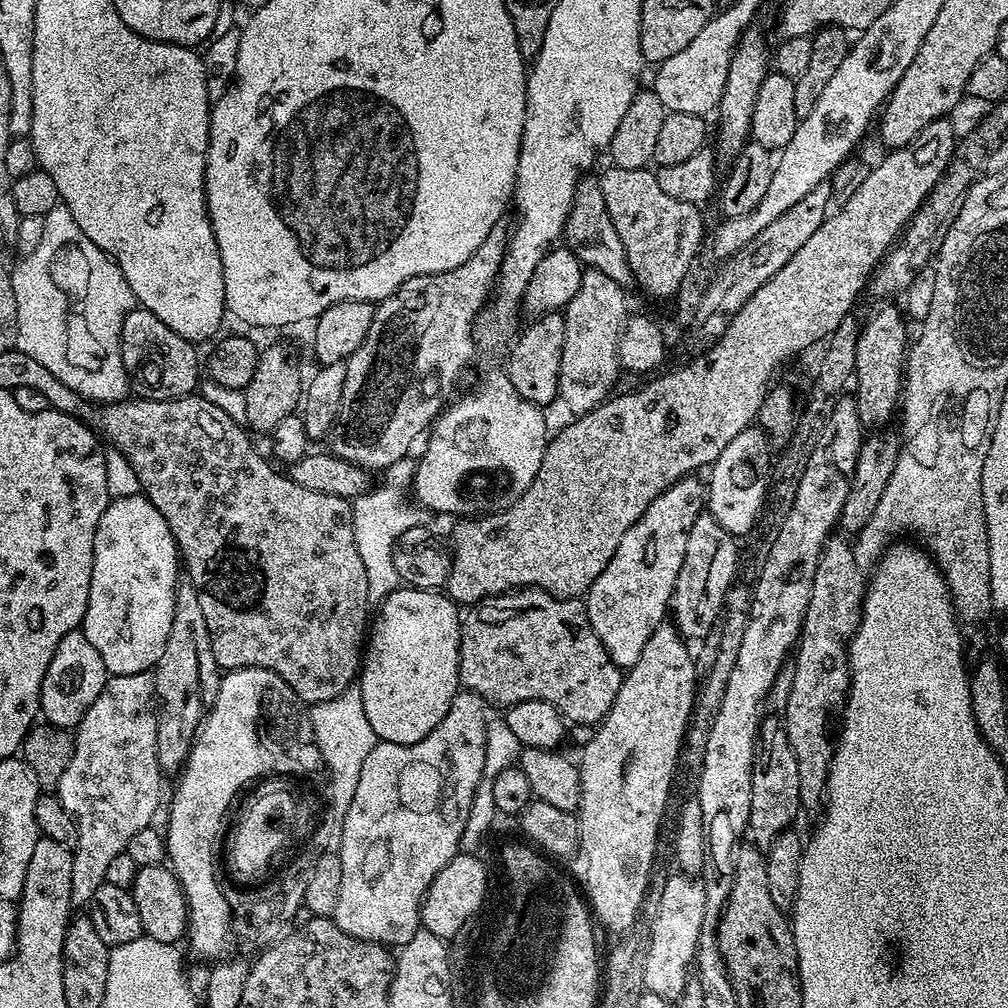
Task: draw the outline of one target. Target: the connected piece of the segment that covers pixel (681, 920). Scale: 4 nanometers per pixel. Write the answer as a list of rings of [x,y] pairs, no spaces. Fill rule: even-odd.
[[[674,872],[664,884],[654,906],[647,940],[642,954],[643,989],[674,1000],[680,996],[690,976],[690,967],[699,948],[701,926],[705,916],[707,889],[691,875]]]

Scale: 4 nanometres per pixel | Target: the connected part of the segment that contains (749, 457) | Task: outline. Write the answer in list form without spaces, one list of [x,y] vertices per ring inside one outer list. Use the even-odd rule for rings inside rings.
[[[753,426],[742,430],[722,454],[710,466],[706,476],[706,512],[713,516],[732,536],[737,538],[747,537],[749,530],[754,526],[756,515],[764,504],[768,491],[769,481],[760,480],[764,472],[764,455],[770,451],[770,443],[764,429]]]

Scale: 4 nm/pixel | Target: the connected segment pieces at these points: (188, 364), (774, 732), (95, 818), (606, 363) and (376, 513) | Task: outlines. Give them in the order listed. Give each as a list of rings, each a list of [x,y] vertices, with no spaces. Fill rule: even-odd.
[[[133,308],[122,322],[120,335],[122,366],[128,375],[129,389],[142,400],[173,400],[193,395],[202,380],[202,360],[196,357],[196,348],[193,341],[174,334],[162,318],[154,318],[150,310]]]
[[[765,715],[760,722],[758,747],[750,782],[750,818],[747,835],[751,843],[761,850],[768,849],[778,834],[793,827],[792,819],[799,812],[802,812],[802,805],[798,786],[798,758],[794,758],[794,750],[788,741],[783,719],[779,715]]]
[[[151,671],[125,676],[109,675],[106,686],[94,706],[86,710],[82,722],[74,729],[74,754],[66,774],[62,774],[58,797],[62,807],[69,812],[76,823],[77,838],[72,853],[74,871],[70,873],[70,890],[73,905],[91,905],[98,891],[104,884],[106,869],[118,854],[128,847],[130,838],[138,830],[153,823],[156,811],[160,808],[160,779],[162,773],[158,766],[158,708],[156,698],[156,677]]]
[[[585,267],[578,294],[564,309],[562,356],[558,366],[558,400],[572,411],[583,414],[609,399],[608,390],[622,376],[620,367],[620,334],[626,327],[625,289],[615,284],[602,270]]]
[[[388,476],[377,488],[376,485],[369,487],[368,491],[351,501],[354,542],[362,558],[362,567],[366,570],[368,599],[372,602],[384,600],[401,587],[398,570],[394,567],[394,546],[400,535],[406,530],[429,523],[427,511],[404,501],[404,488],[406,492],[406,480],[400,476]]]

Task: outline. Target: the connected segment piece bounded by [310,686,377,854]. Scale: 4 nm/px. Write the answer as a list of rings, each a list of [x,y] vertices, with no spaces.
[[[359,687],[347,688],[338,698],[330,702],[313,704],[310,708],[312,729],[316,735],[316,750],[319,759],[328,767],[328,813],[323,813],[311,837],[311,843],[318,853],[339,853],[340,832],[347,808],[354,798],[358,787],[362,764],[377,744],[374,726],[366,718],[366,706],[362,706],[362,694]]]

